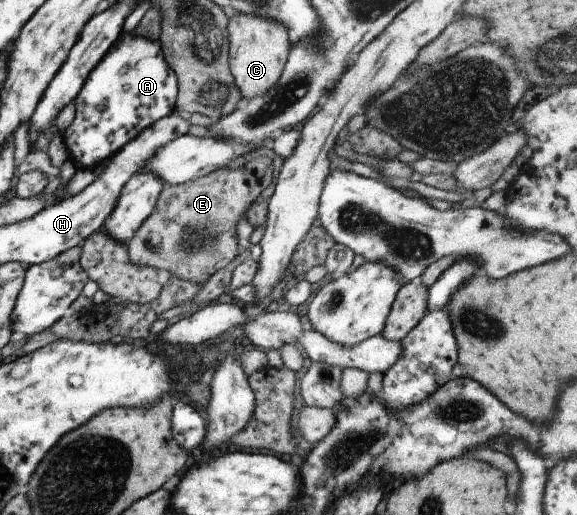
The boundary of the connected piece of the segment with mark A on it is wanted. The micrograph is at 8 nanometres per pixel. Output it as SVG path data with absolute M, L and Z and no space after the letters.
M133 31L124 33L86 78L76 96L75 118L63 133L74 165L94 169L147 127L176 111L177 75L170 69L159 41Z

